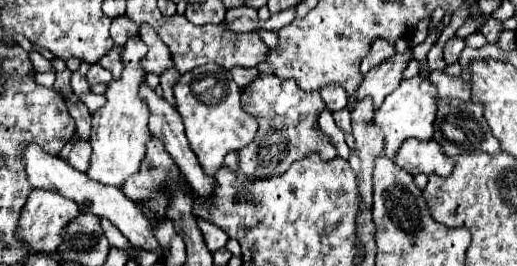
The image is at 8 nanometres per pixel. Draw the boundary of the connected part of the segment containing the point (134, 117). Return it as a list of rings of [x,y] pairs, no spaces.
[[[131,37],[129,43],[125,45],[123,51],[123,75],[119,81],[111,81],[105,97],[107,103],[105,107],[97,109],[93,113],[93,129],[91,129],[91,163],[89,163],[89,179],[95,179],[103,185],[115,185],[121,187],[131,175],[135,175],[139,171],[139,163],[145,155],[145,143],[147,139],[151,139],[151,133],[147,129],[147,117],[149,117],[149,109],[147,105],[139,99],[139,83],[143,81],[143,67],[141,67],[141,55],[147,53],[147,45],[139,39],[139,37]]]

